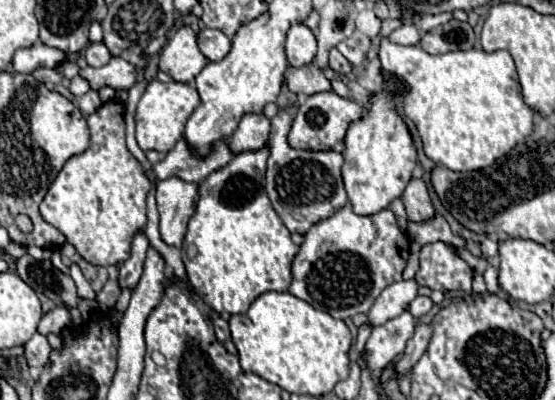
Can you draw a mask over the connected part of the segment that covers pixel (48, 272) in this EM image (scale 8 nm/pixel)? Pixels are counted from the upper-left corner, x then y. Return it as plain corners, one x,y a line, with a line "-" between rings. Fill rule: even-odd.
27,258
27,262
17,260
17,266
19,266
19,272
29,274
29,276
23,276
25,280
31,280
31,268
33,268
33,280
39,280
39,286
33,286
35,292
45,294
57,306
77,308
79,296
77,296
77,286
75,286
73,278
69,274
63,274
61,270
57,270
49,260
43,260
43,262
33,260
33,264
31,264
31,260

